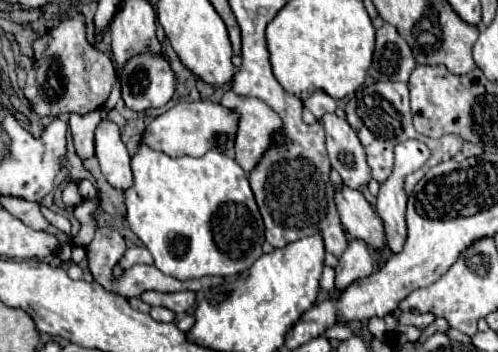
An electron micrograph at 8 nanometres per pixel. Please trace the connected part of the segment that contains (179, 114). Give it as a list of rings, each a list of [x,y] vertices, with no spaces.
[[[212,100],[198,102],[180,102],[162,116],[154,118],[144,134],[142,142],[146,142],[154,150],[162,150],[168,156],[204,156],[208,150],[228,152],[234,148],[234,138],[238,132],[238,112],[222,106]]]

